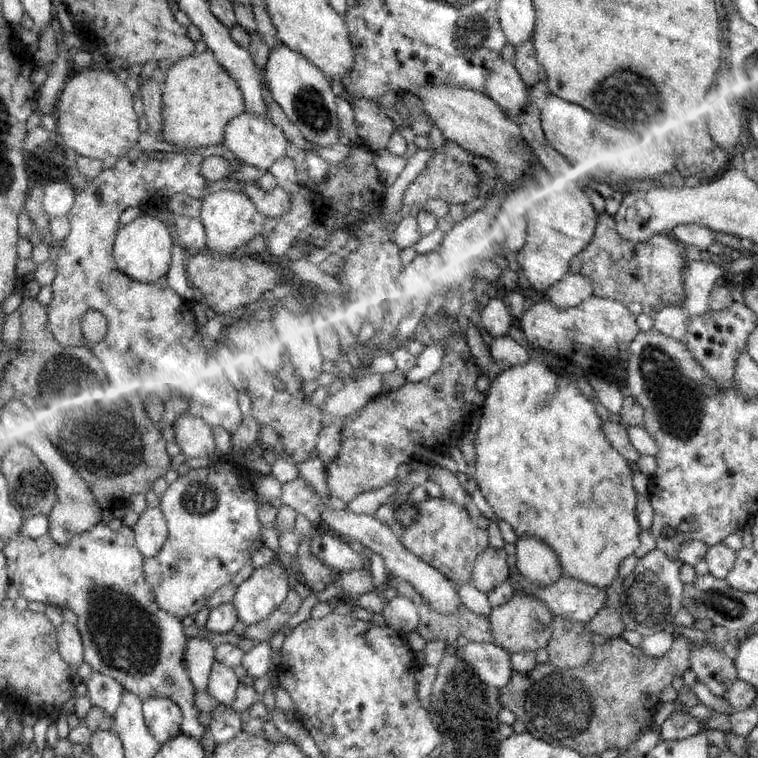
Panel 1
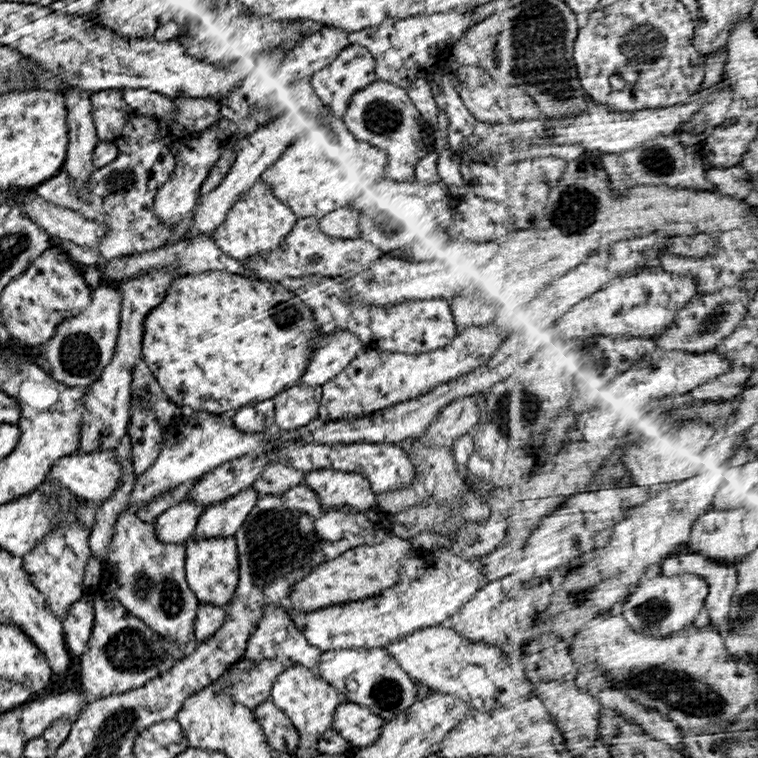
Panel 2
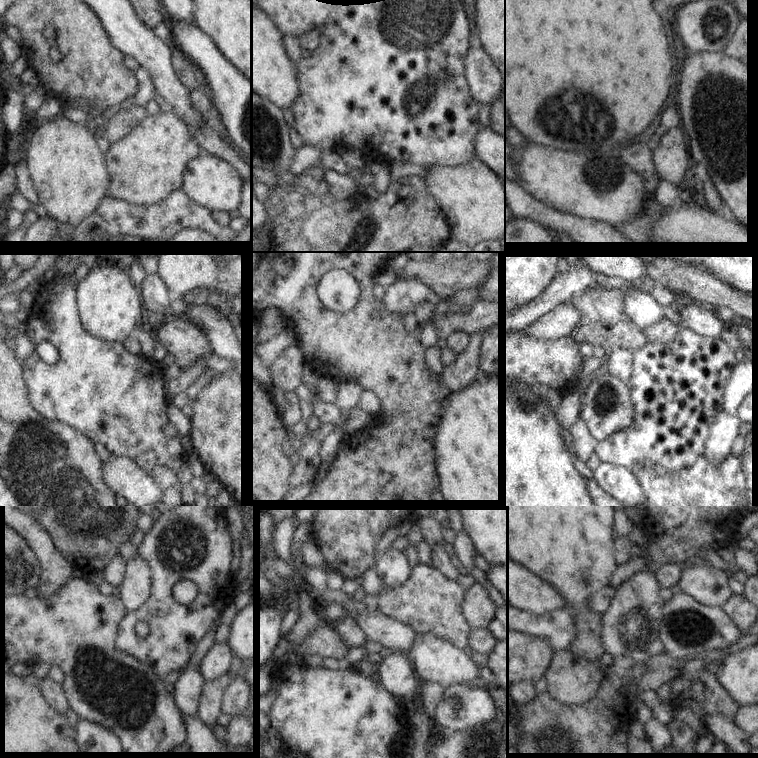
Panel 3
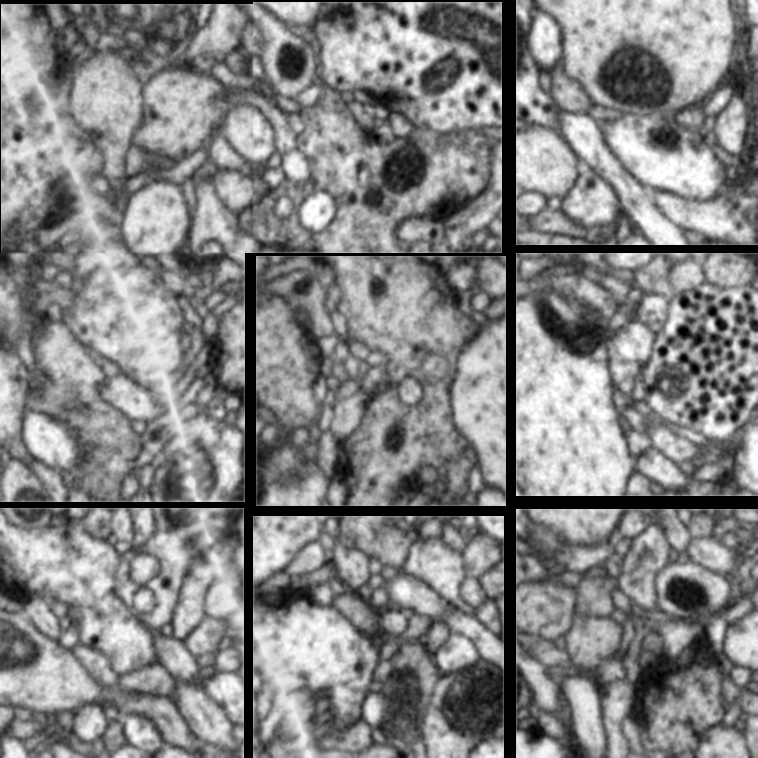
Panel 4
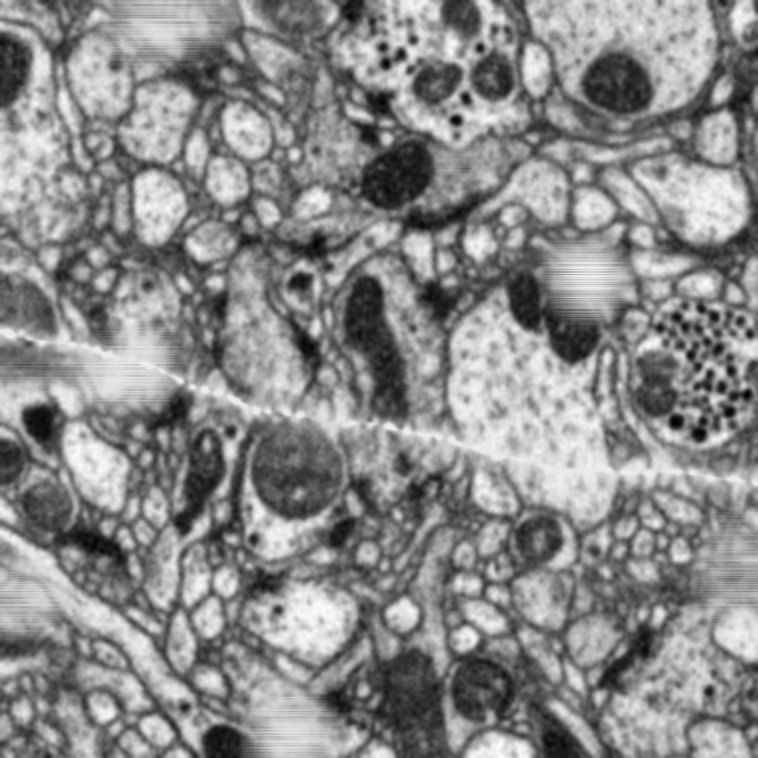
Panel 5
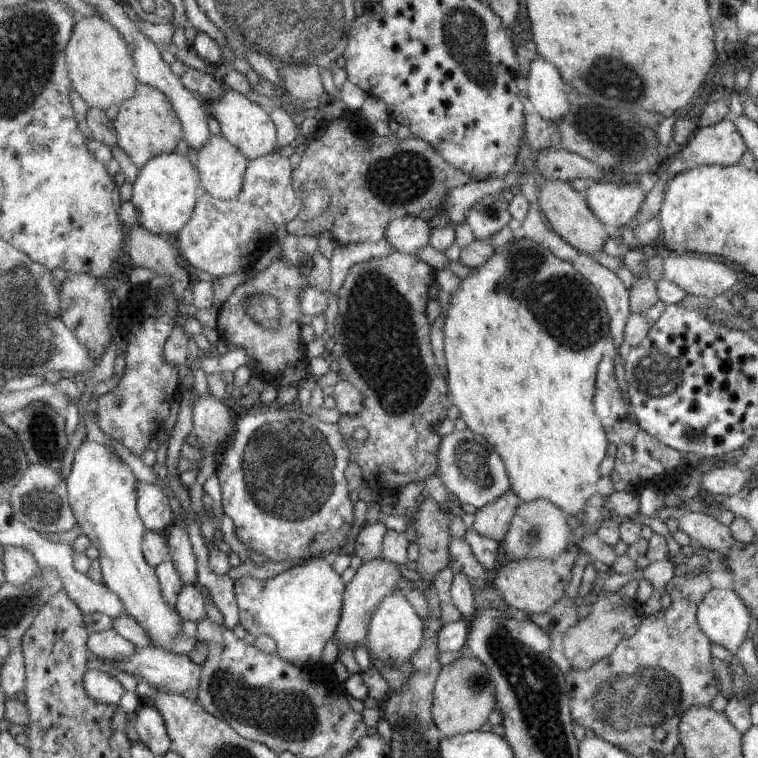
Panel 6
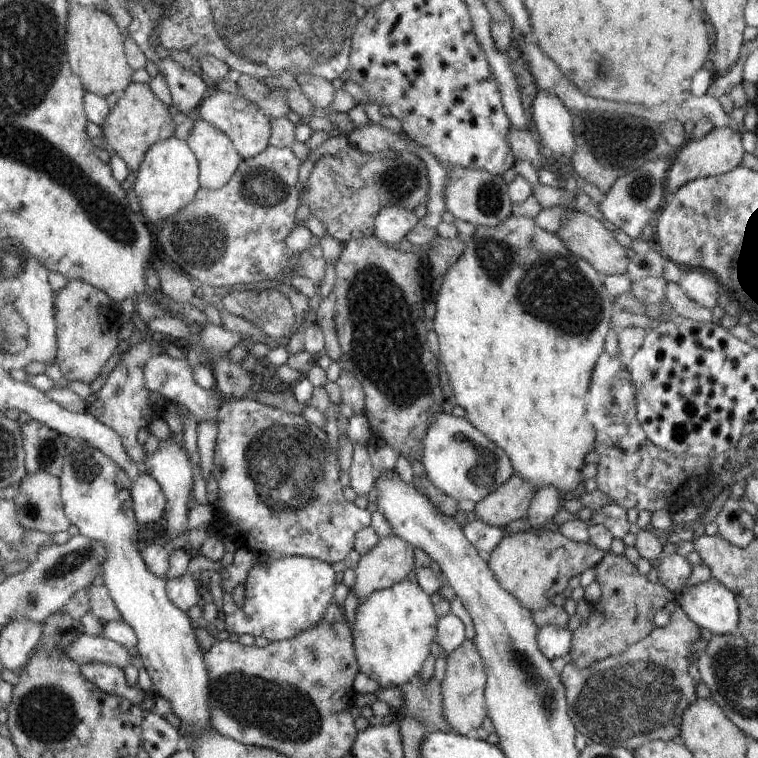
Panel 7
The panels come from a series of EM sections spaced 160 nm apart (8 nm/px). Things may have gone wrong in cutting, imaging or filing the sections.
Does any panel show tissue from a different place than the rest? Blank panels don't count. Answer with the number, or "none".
2

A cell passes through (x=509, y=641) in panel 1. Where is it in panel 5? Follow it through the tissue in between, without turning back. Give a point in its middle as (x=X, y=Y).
(x=542, y=598)

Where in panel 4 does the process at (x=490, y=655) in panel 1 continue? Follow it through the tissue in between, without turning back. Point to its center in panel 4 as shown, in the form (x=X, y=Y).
(x=458, y=652)

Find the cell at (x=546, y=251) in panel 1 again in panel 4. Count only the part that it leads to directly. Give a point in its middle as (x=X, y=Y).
(x=590, y=204)

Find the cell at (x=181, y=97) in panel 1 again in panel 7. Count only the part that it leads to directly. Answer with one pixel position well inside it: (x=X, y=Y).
(x=140, y=120)

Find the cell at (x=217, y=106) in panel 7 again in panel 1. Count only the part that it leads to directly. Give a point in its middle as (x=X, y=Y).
(x=257, y=141)

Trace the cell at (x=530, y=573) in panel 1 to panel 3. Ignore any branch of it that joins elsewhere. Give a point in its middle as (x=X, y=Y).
(x=518, y=586)

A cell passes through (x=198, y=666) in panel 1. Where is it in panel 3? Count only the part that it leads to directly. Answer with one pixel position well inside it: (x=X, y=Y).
(x=189, y=686)

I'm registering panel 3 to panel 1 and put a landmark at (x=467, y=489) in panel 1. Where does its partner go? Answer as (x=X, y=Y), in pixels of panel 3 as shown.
(x=451, y=542)

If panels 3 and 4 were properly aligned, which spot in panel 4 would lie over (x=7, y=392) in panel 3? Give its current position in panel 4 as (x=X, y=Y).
(x=40, y=320)

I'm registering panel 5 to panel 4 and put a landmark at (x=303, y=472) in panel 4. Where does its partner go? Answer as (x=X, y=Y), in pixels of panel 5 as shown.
(x=307, y=474)

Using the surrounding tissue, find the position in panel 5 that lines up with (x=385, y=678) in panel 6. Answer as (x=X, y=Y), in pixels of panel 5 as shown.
(x=390, y=679)

